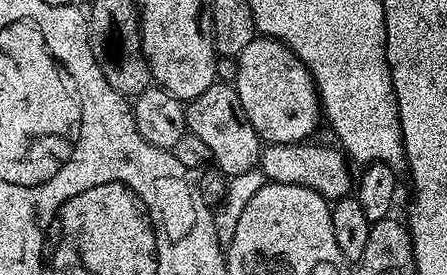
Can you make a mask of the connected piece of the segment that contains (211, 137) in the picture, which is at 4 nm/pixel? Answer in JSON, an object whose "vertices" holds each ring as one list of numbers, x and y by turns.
{"vertices":[[215,80,205,92,200,92,186,106,186,128,212,152,212,163,227,179,255,169,264,147,258,133,252,128,240,104,237,89,229,81]]}

